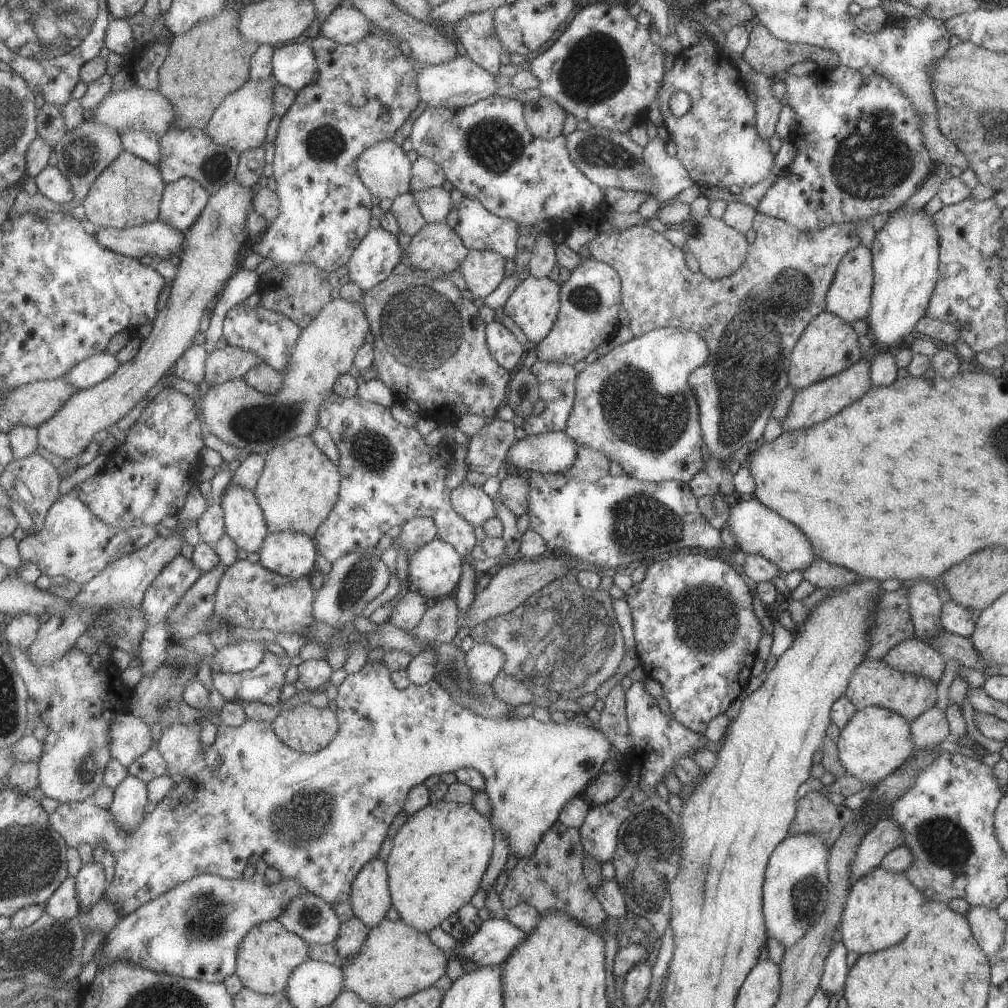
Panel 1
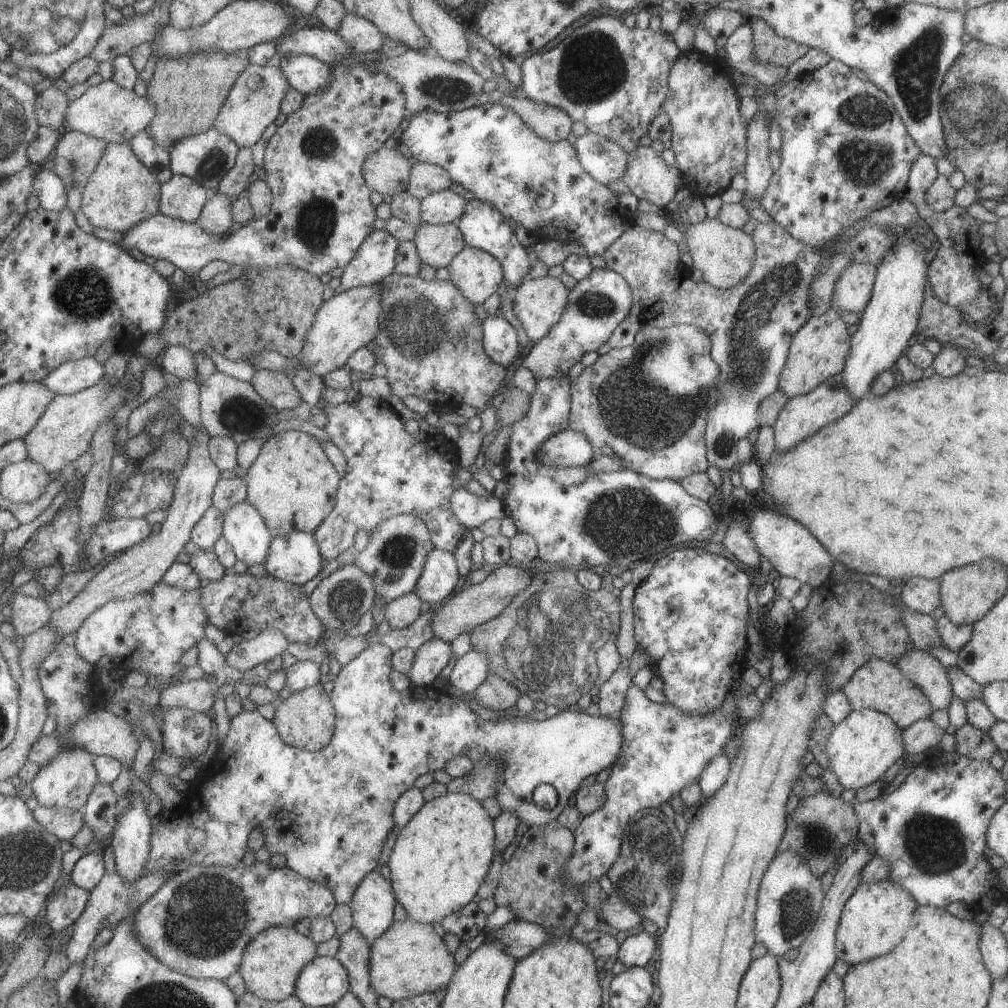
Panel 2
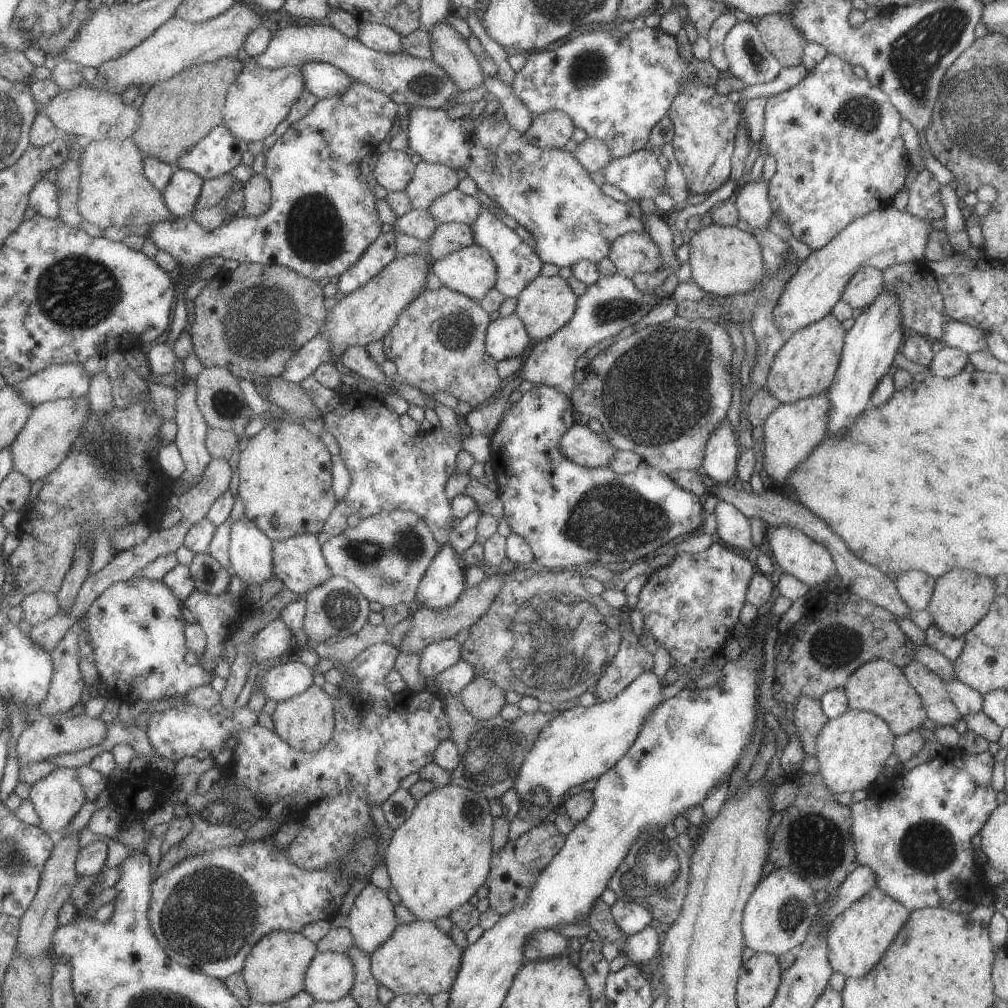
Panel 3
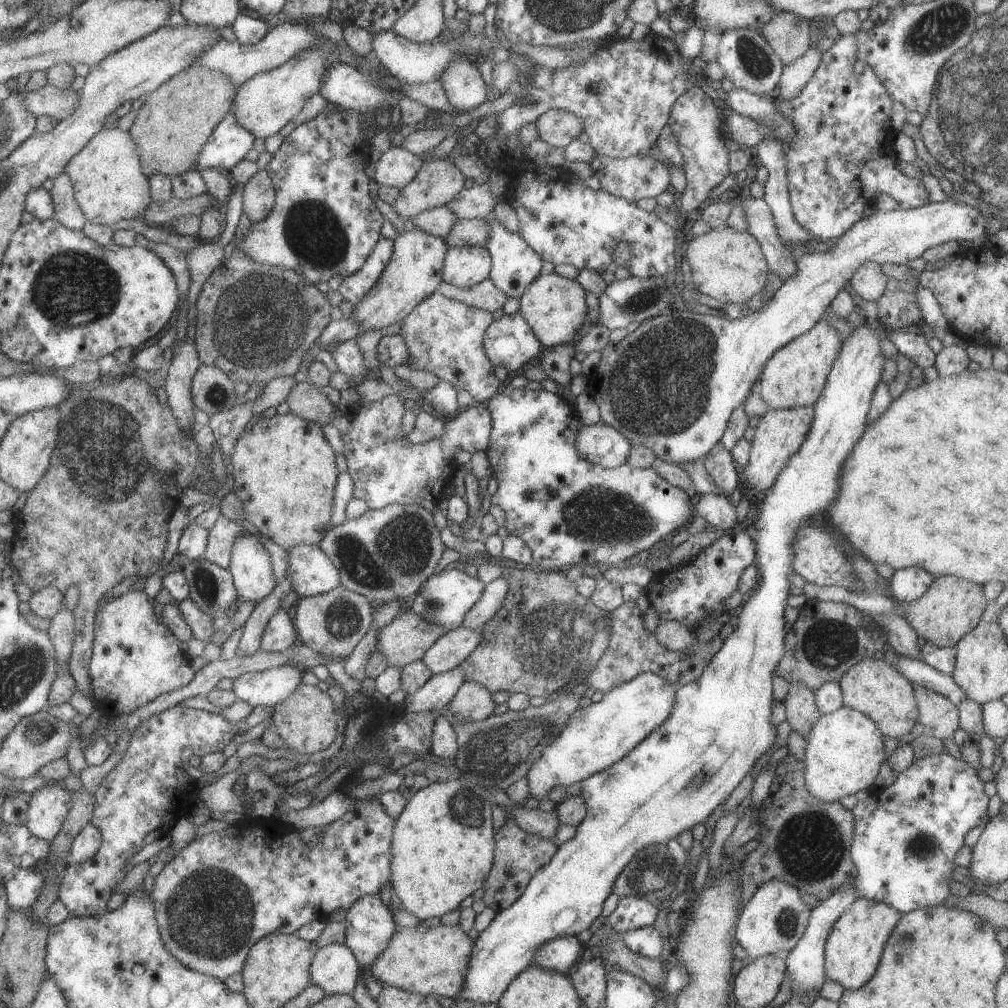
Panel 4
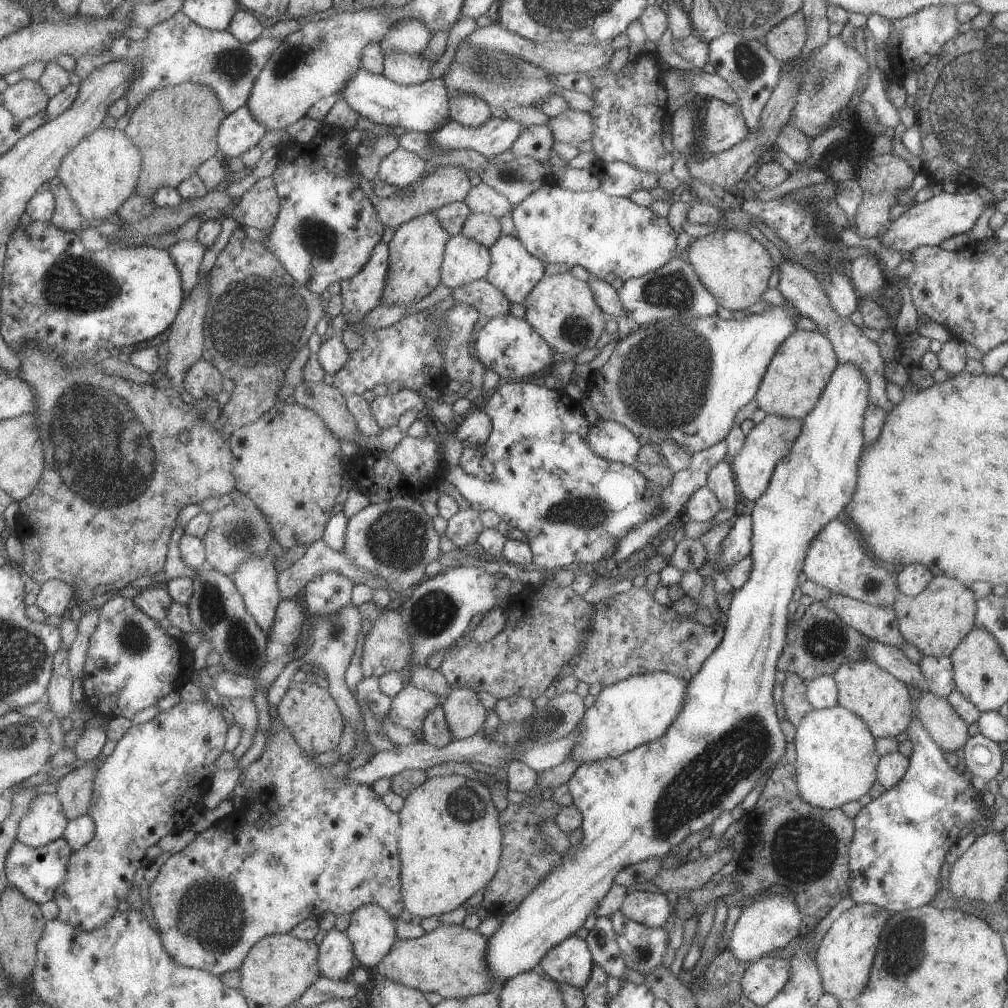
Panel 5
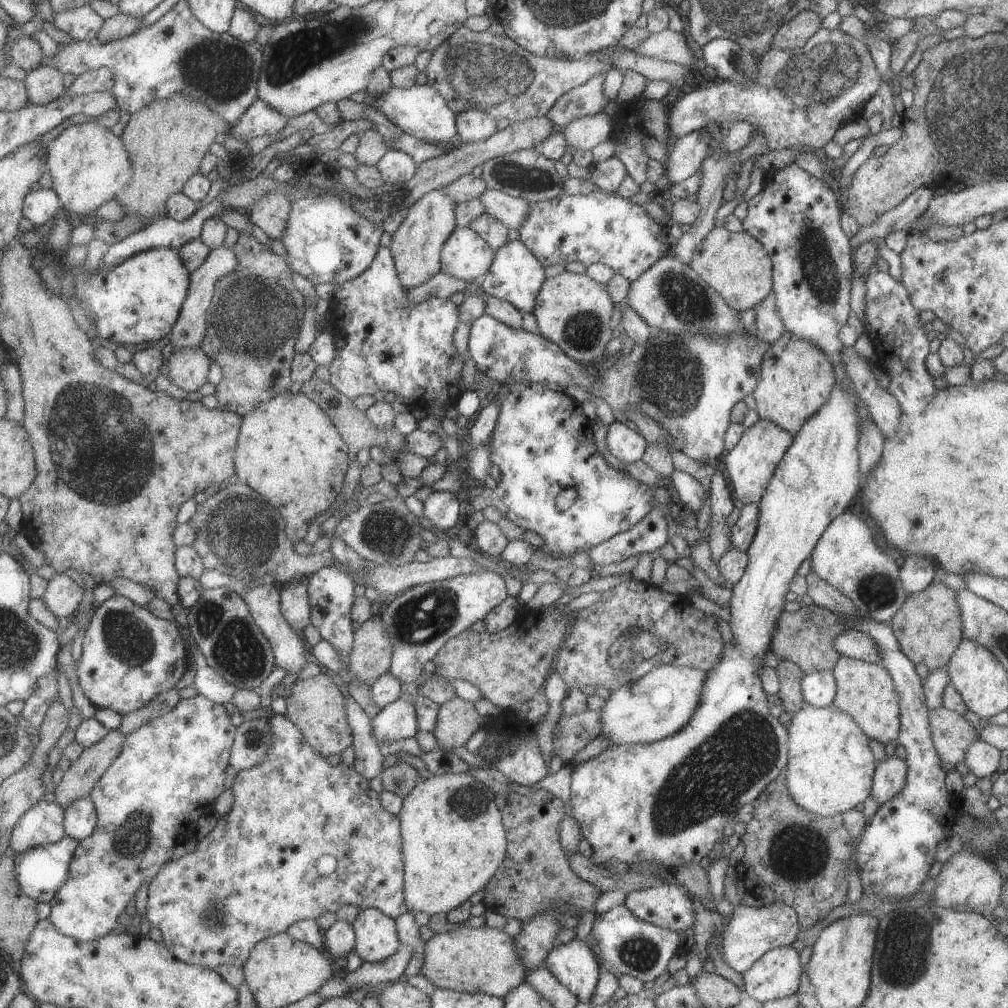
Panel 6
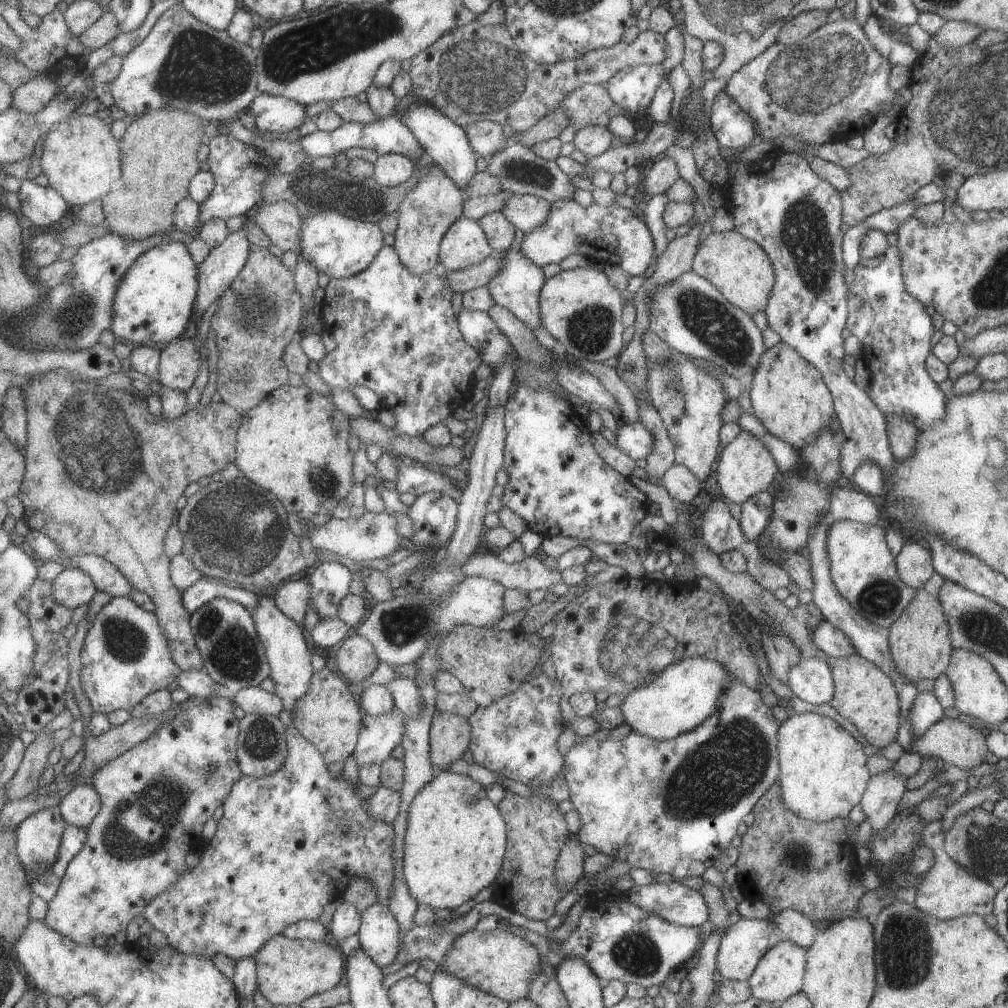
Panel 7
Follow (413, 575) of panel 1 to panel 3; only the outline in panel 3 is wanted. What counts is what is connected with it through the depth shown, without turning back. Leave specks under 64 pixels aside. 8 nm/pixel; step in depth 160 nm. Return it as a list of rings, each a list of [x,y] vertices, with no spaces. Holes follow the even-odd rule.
[[[450,543],[439,547],[420,578],[414,600],[419,606],[438,609],[449,606],[466,589],[464,566],[459,564]]]

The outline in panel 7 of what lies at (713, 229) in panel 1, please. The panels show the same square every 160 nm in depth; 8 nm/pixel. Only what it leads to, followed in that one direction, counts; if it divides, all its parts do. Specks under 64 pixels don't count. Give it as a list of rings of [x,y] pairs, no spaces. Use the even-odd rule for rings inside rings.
[[[713,231],[698,243],[691,270],[709,281],[729,304],[751,316],[766,307],[774,283],[772,262],[767,253],[737,231]]]

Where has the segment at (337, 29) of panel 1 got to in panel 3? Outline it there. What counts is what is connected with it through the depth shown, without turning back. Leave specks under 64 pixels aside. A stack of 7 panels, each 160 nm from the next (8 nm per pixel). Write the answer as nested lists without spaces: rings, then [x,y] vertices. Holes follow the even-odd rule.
[[[367,21],[358,22],[358,29],[354,37],[363,46],[387,54],[403,53],[407,44],[406,40],[401,38],[392,28]]]

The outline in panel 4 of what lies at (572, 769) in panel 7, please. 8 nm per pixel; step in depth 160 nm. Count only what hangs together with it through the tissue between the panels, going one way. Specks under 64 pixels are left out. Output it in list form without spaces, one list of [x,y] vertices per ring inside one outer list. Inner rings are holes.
[[[867,323],[854,328],[842,340],[823,390],[813,404],[814,413],[803,444],[789,457],[771,488],[764,492],[765,497],[758,504],[756,518],[753,520],[759,580],[736,610],[737,628],[722,642],[721,648],[712,654],[698,679],[676,688],[673,706],[659,726],[615,764],[581,781],[583,785],[580,795],[586,804],[585,818],[576,826],[574,837],[559,844],[549,862],[529,879],[519,898],[512,905],[497,911],[487,928],[472,942],[467,972],[455,1001],[496,1004],[511,979],[533,964],[536,946],[557,937],[577,935],[589,928],[600,915],[603,901],[611,893],[617,875],[636,850],[645,845],[666,844],[681,831],[690,830],[698,822],[704,823],[711,811],[718,804],[723,804],[733,788],[751,771],[755,760],[773,744],[775,728],[770,722],[774,701],[771,695],[771,677],[776,662],[783,656],[784,636],[788,627],[783,620],[783,610],[789,596],[790,583],[787,575],[792,571],[791,543],[795,529],[801,527],[803,520],[809,520],[826,510],[838,493],[838,476],[844,460],[865,430],[872,392],[882,380],[881,369],[885,359],[879,345],[877,332],[869,328]]]

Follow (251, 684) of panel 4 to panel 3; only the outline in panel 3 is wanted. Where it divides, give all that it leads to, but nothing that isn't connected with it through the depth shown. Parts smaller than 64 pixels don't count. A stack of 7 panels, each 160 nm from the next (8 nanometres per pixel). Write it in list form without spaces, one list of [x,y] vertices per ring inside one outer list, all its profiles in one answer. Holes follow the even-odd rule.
[[[286,658],[276,667],[266,669],[261,679],[265,699],[282,701],[303,692],[312,683],[313,669],[297,658]]]

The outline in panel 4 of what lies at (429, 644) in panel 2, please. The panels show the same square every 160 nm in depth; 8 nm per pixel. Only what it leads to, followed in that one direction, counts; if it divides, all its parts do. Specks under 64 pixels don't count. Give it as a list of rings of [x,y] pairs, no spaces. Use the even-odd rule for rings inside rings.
[[[459,625],[440,636],[425,651],[421,661],[432,675],[451,670],[471,654],[480,638],[479,630],[471,630]]]

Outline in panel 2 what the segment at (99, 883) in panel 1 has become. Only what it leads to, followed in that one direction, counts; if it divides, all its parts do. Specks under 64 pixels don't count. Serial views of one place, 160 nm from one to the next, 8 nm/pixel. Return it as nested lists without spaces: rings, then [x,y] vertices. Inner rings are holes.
[[[93,851],[76,862],[71,877],[77,886],[92,891],[102,881],[105,873],[105,855],[101,851]]]

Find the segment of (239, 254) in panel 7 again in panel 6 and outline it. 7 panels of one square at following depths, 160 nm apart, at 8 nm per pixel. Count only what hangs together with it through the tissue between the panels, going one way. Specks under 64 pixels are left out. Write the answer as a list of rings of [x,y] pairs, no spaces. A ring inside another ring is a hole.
[[[219,246],[211,249],[205,262],[191,273],[192,284],[189,298],[184,303],[182,314],[175,328],[172,331],[171,343],[176,351],[179,348],[200,347],[204,338],[207,326],[207,312],[213,308],[213,298],[215,297],[216,287],[224,276],[233,272],[237,268],[237,258],[227,246]]]

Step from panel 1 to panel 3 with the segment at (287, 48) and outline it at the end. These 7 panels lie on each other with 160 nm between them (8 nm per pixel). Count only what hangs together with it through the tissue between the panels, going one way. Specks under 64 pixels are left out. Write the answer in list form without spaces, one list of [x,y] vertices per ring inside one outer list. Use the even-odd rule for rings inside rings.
[[[308,62],[299,66],[305,91],[318,99],[341,94],[353,81],[342,70],[329,63]]]

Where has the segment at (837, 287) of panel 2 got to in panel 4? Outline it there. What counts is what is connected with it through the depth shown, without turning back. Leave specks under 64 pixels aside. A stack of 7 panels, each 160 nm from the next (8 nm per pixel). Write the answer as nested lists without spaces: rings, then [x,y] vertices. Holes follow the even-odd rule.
[[[869,261],[855,270],[848,283],[856,296],[865,302],[876,301],[885,290],[886,276],[882,266]]]

